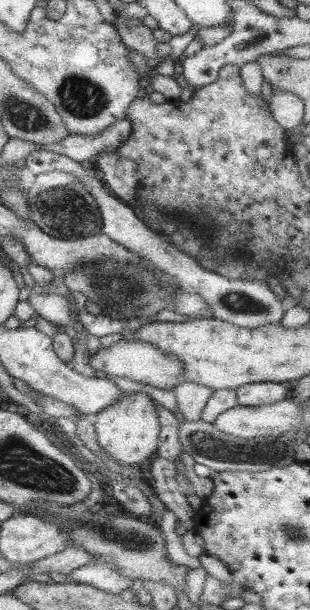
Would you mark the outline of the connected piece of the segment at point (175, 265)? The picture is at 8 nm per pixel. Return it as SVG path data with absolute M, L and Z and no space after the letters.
M45 146L32 150L22 164L23 167L29 168L34 175L53 171L74 174L96 198L96 203L102 214L102 234L112 238L115 242L121 243L121 246L134 252L151 266L172 277L175 284L183 290L198 294L208 304L215 318L226 320L241 328L257 328L264 324L281 322L288 304L286 301L277 298L267 284L254 280L228 279L222 274L217 274L217 272L199 266L194 258L181 252L165 236L161 236L149 228L135 214L133 208L113 196L102 181L97 168L73 160L64 154L48 150Z

